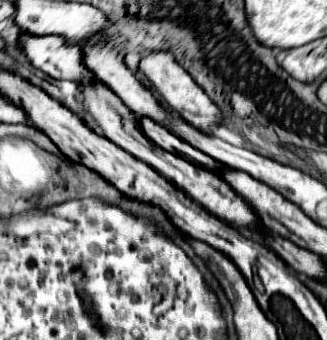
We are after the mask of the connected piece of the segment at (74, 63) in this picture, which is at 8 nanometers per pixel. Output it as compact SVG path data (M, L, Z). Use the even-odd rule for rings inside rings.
M21 32L19 48L33 68L51 78L67 78L71 82L85 82L95 78L83 64L81 46L71 46L59 36L31 36Z

